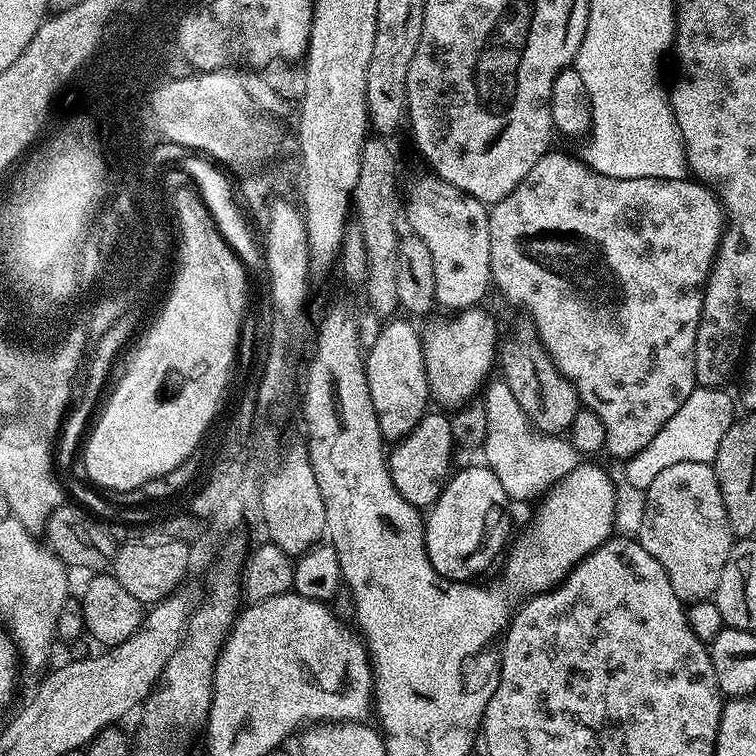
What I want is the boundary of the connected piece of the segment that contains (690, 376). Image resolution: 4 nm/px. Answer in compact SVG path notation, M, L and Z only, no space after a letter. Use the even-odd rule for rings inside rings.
M550 150L536 163L534 170L530 170L530 174L526 174L524 180L518 182L514 190L510 190L510 194L506 194L506 198L502 198L497 204L489 207L488 221L490 222L490 270L492 271L492 283L495 291L500 291L510 303L517 304L518 307L525 308L529 312L525 313L536 327L536 332L540 335L541 342L544 343L544 349L548 352L548 357L555 362L557 370L575 386L576 392L580 396L581 405L594 410L594 414L598 414L598 418L602 418L602 426L606 430L604 447L607 455L617 456L620 462L627 462L634 454L638 454L638 450L650 446L654 434L658 434L658 430L662 430L662 426L666 426L666 422L670 422L670 418L674 418L674 414L678 414L678 406L682 406L682 402L686 402L686 398L690 398L692 391L698 387L692 353L696 351L696 335L698 334L702 302L704 301L704 284L708 280L708 273L712 270L712 263L716 260L716 251L720 245L720 239L724 237L726 227L726 213L720 197L711 188L692 178L683 180L659 180L658 178L622 178L619 180L618 178L610 178L592 171L587 164L577 157L575 160L572 156L563 156L556 150Z

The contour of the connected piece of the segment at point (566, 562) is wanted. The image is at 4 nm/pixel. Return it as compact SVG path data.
M596 462L577 463L573 472L560 477L547 489L544 502L536 514L534 524L519 540L516 549L509 551L508 564L504 570L504 580L512 584L516 592L524 592L525 597L535 596L537 592L549 592L568 576L569 570L595 548L602 546L613 535L616 524L616 488L612 480L599 468Z

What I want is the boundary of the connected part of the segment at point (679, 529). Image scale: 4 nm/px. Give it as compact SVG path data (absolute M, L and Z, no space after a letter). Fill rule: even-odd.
M678 462L674 466L666 466L666 470L662 470L662 474L658 474L654 482L650 482L643 496L644 513L640 516L638 539L646 554L655 558L658 566L666 570L666 578L670 578L670 586L674 586L674 594L678 594L678 598L685 602L715 597L718 578L722 578L722 566L726 566L726 558L730 558L734 537L730 530L730 518L726 514L722 490L711 464Z

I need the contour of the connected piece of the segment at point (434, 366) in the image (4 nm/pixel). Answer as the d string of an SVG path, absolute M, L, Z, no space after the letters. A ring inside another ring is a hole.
M480 306L465 308L463 312L451 315L448 318L450 320L436 320L428 329L423 329L424 366L428 375L428 387L435 403L437 400L440 404L465 405L485 387L490 376L488 371L492 364L494 368L498 358L498 335L496 336L496 324L492 321L491 314L483 312L482 309Z

